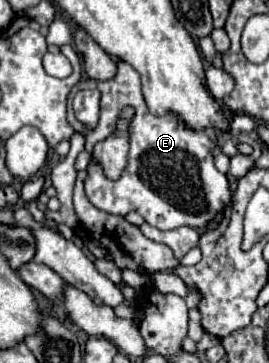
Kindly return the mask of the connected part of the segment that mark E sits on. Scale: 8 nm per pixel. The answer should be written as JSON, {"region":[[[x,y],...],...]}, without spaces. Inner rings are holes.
{"region":[[[118,61],[118,73],[112,79],[102,83],[76,83],[72,87],[68,95],[68,123],[80,133],[84,133],[86,127],[74,117],[70,105],[76,91],[80,89],[100,89],[102,93],[100,125],[94,131],[86,133],[88,153],[92,153],[92,147],[98,141],[104,141],[114,131],[122,107],[132,105],[136,109],[130,127],[132,137],[130,137],[128,167],[124,169],[124,175],[118,181],[110,181],[104,173],[100,173],[100,169],[88,169],[88,177],[84,181],[86,195],[98,209],[104,209],[112,215],[126,215],[130,211],[136,211],[152,227],[170,231],[184,225],[192,229],[202,229],[230,205],[232,191],[228,177],[216,169],[212,157],[212,149],[216,147],[216,131],[212,127],[194,131],[188,129],[174,113],[152,115],[140,93],[138,73],[128,63]]]}

